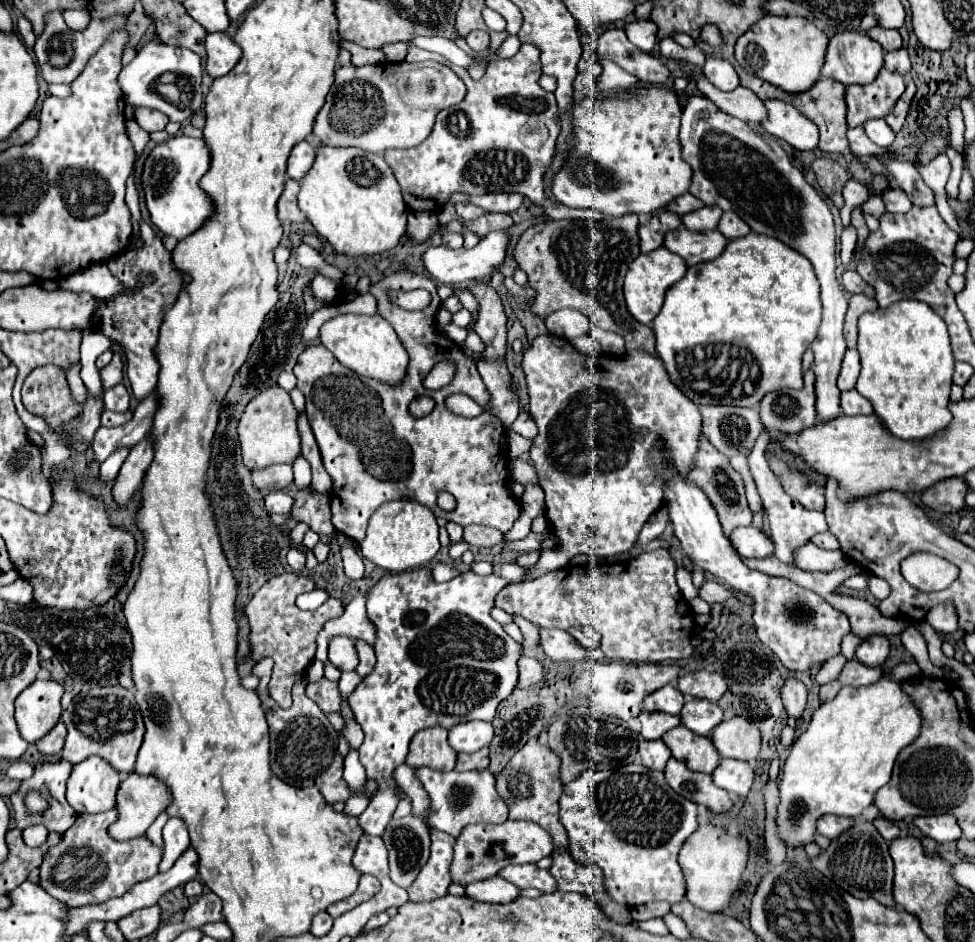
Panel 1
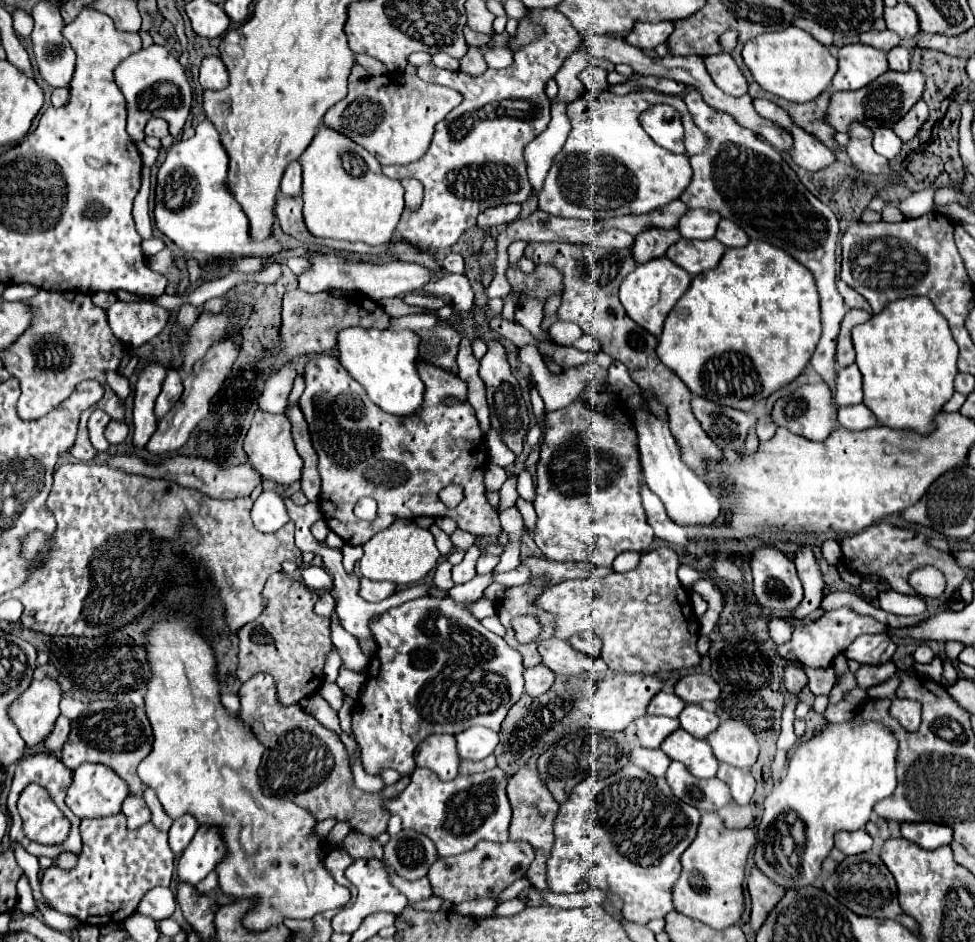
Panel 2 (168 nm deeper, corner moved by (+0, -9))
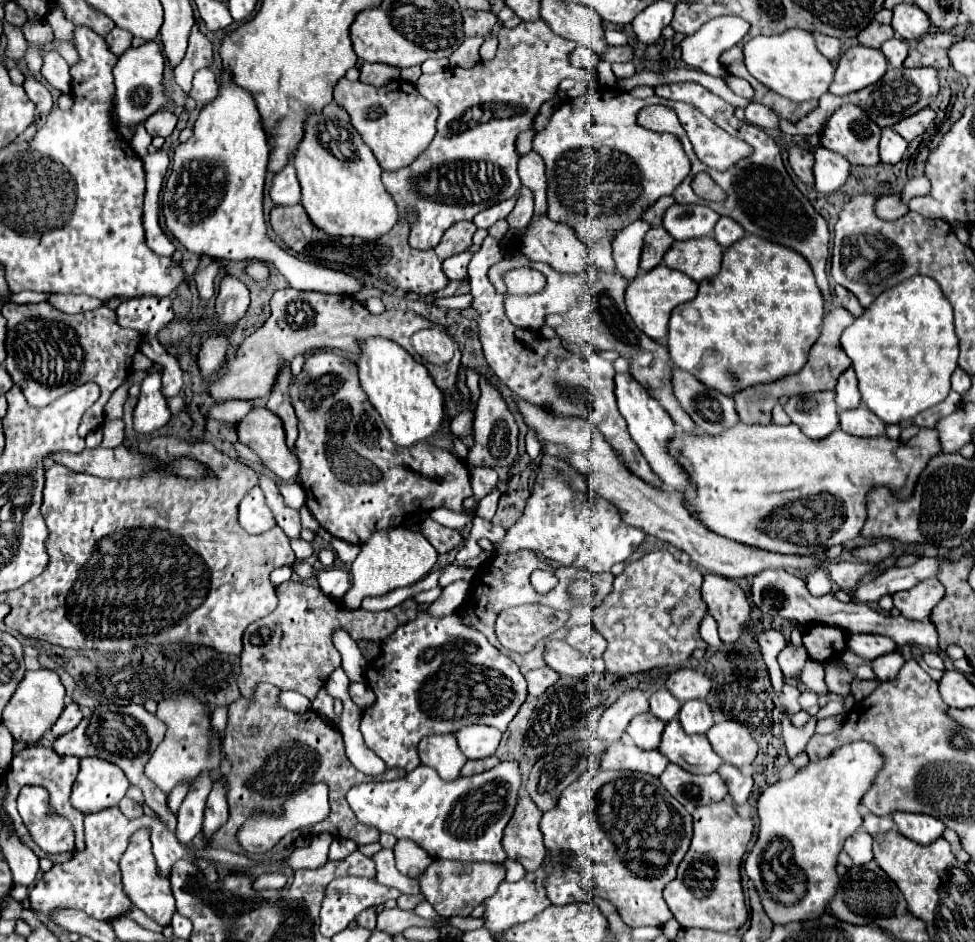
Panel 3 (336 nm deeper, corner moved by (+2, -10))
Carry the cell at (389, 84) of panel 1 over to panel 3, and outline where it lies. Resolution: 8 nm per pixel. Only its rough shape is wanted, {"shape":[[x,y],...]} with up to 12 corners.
{"shape":[[341,78],[333,100],[383,170],[409,166],[439,108],[411,82]]}

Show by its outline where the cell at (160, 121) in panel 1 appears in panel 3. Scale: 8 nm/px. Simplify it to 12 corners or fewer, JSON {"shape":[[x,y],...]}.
{"shape":[[169,110],[153,114],[145,122],[151,136],[167,138],[177,124]]}

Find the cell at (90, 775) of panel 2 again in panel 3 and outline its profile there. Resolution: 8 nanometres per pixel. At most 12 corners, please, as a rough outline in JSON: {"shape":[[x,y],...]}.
{"shape":[[83,758],[71,804],[83,814],[121,802],[121,768]]}

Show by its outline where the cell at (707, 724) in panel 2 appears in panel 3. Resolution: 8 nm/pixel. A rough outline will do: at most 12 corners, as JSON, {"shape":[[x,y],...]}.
{"shape":[[689,700],[679,710],[687,734],[705,734],[713,726],[711,708]]}

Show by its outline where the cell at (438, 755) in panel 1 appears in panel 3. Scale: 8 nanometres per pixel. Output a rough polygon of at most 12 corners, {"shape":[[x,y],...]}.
{"shape":[[453,734],[425,736],[421,764],[455,780],[467,762]]}

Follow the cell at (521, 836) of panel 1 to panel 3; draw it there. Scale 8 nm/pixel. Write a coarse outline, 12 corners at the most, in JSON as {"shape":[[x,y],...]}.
{"shape":[[433,860],[421,894],[441,916],[469,916],[497,892],[497,862]]}

